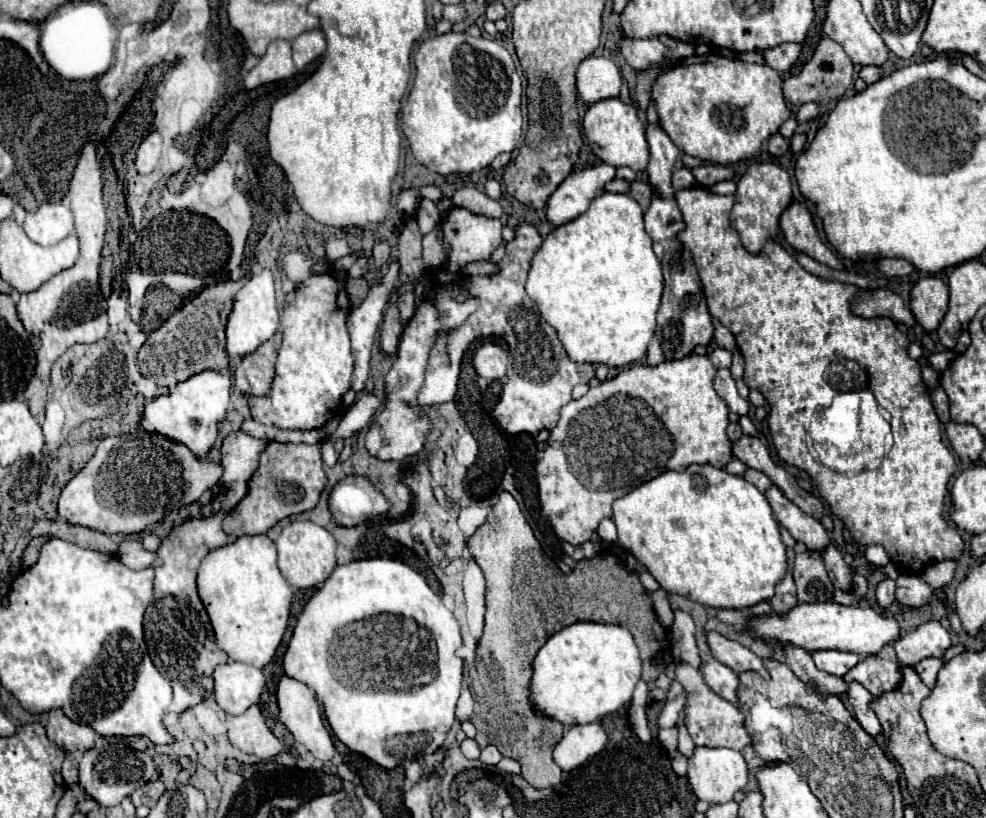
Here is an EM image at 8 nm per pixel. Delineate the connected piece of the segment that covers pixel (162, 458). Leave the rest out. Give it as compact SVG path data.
M139 429L135 435L119 435L119 437L105 437L97 445L95 455L89 463L65 485L59 497L59 515L65 517L73 525L83 525L97 529L101 533L141 533L149 525L159 523L173 507L189 505L199 501L199 497L215 487L221 479L223 465L219 461L207 461L195 457L187 445L173 441L159 433L149 433Z

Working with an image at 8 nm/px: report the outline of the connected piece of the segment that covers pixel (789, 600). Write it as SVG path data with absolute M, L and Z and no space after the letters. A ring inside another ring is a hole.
M787 571L785 579L777 585L775 589L775 597L771 599L771 611L777 615L785 615L789 609L793 609L797 605L797 593L795 593L795 583L793 583L793 575L791 571Z

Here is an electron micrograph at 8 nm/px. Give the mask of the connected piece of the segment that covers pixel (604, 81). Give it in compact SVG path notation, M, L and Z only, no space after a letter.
M587 57L577 69L577 95L585 105L619 97L621 73L607 57Z

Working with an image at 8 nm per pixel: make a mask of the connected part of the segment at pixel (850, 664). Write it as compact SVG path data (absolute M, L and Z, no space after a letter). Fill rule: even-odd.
M823 649L823 651L815 651L811 653L815 665L821 671L827 671L835 677L843 677L849 669L853 669L859 661L861 655L855 653L843 653L843 651L833 651L833 649Z

